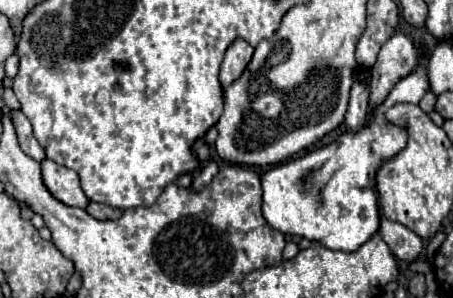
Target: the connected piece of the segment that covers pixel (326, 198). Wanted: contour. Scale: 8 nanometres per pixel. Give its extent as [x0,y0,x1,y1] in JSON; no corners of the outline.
[261,52,429,252]

